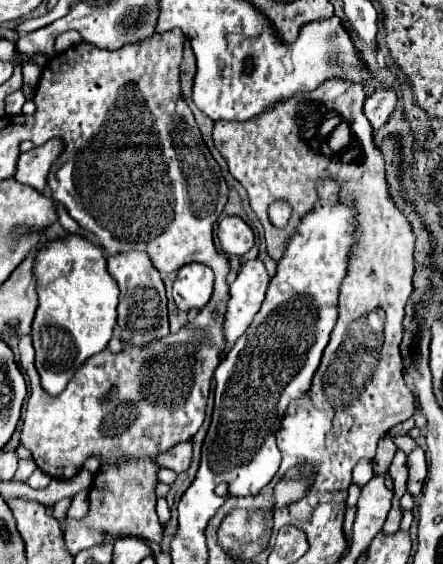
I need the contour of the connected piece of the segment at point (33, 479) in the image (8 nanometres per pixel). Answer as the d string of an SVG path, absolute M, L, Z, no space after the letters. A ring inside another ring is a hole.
M37 468L33 474L28 478L27 483L34 489L41 489L47 487L51 481L51 477L46 473L43 473L41 469Z

